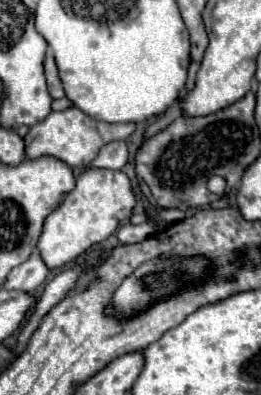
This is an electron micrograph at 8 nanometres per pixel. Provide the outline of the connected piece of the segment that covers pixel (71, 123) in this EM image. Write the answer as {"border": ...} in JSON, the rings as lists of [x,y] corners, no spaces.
{"border":[[[70,106],[66,110],[60,112],[50,112],[42,122],[34,124],[28,134],[24,136],[26,140],[26,156],[34,158],[34,156],[58,156],[60,160],[66,160],[66,164],[70,164],[72,168],[76,166],[88,166],[98,150],[112,142],[112,140],[126,140],[130,134],[134,132],[134,124],[108,124],[108,122],[98,122],[94,118],[90,118],[88,114],[84,114],[80,108]]]}

